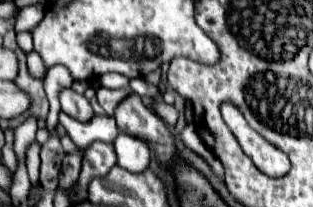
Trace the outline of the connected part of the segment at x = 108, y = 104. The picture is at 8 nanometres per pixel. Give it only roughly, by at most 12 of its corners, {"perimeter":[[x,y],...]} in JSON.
{"perimeter":[[98,88],[100,106],[108,116],[114,116],[128,90]]}

